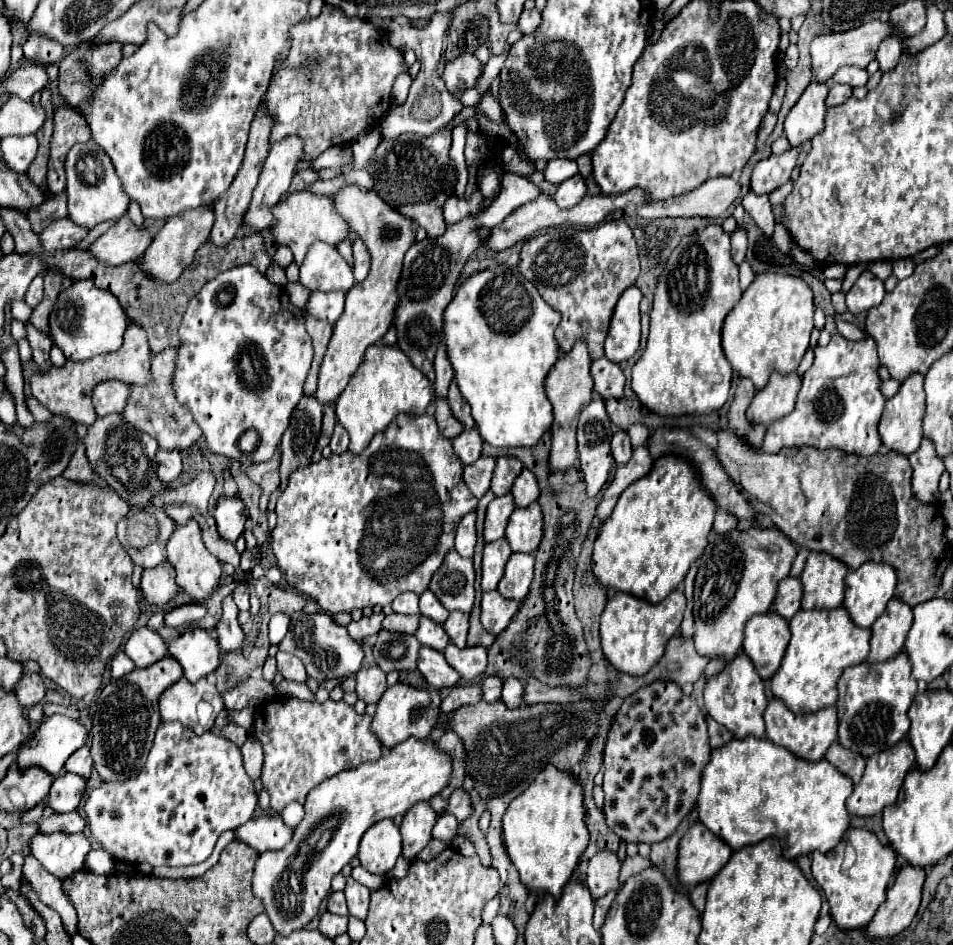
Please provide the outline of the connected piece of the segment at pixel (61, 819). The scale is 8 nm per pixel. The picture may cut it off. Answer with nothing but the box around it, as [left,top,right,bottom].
[39,811,85,833]

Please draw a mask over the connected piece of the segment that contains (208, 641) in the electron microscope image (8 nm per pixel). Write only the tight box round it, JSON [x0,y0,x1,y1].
[169,627,221,683]

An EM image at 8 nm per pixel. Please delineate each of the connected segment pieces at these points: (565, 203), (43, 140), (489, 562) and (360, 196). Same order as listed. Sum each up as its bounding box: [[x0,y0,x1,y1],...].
[[553,175,587,209],[27,115,53,187],[481,539,511,591],[315,185,415,403]]

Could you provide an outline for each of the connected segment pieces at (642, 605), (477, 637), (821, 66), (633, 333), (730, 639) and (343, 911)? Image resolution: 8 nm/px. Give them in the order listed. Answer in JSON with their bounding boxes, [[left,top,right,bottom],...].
[[601,589,685,675],[467,587,495,647],[811,21,897,81],[605,285,641,363],[693,527,797,661],[327,891,347,915]]

